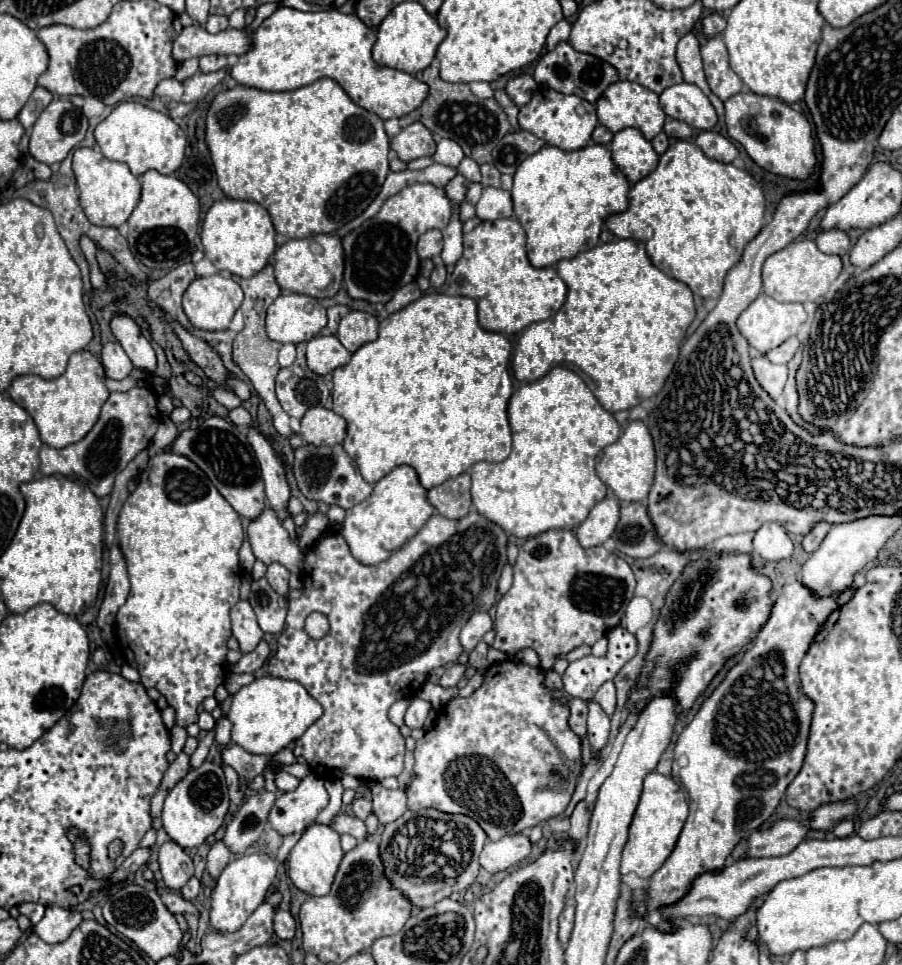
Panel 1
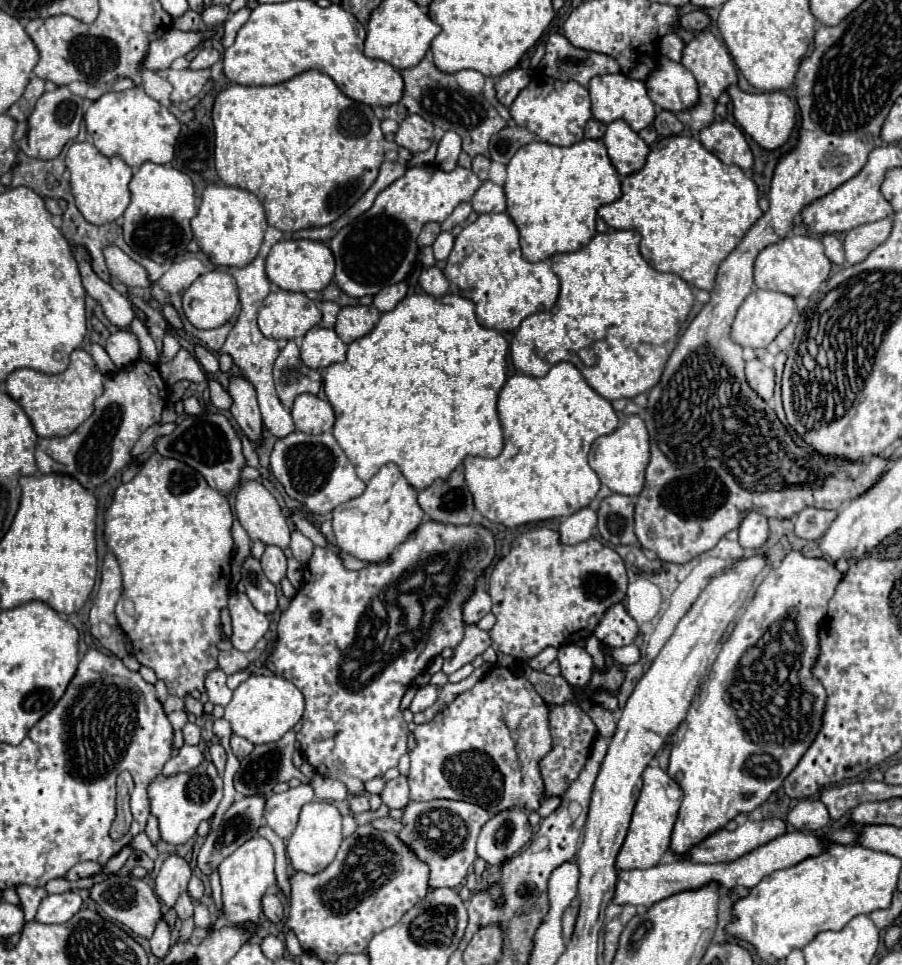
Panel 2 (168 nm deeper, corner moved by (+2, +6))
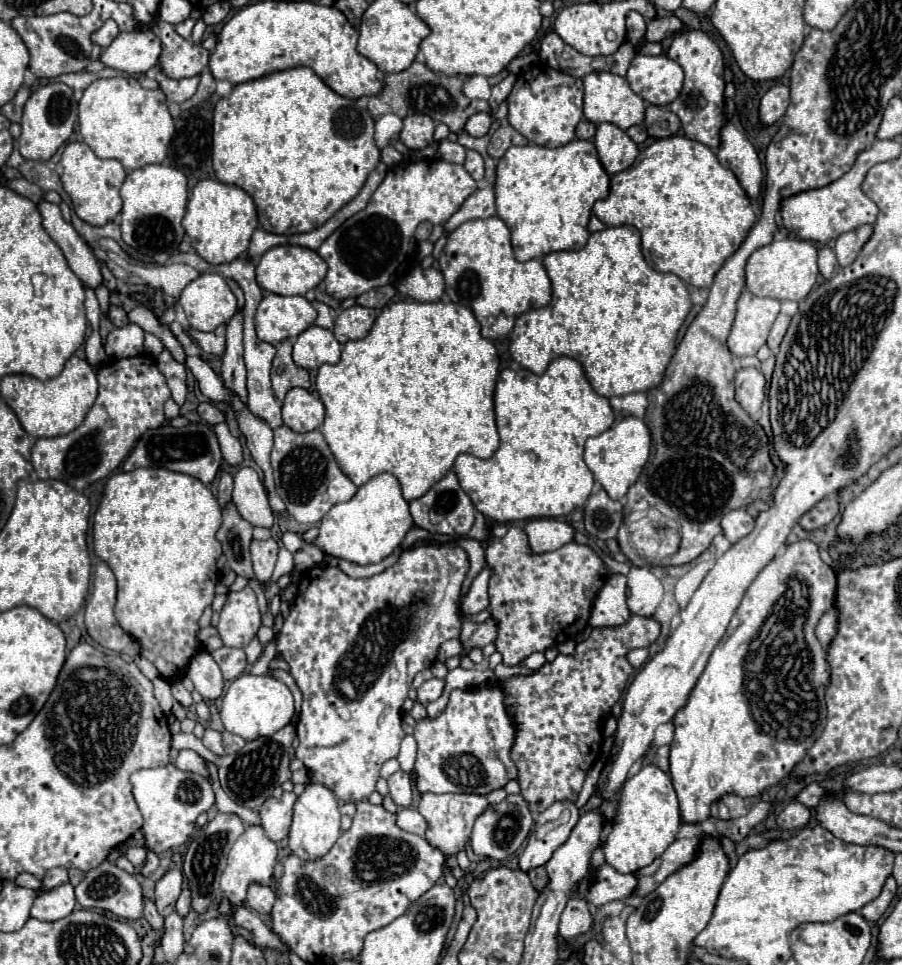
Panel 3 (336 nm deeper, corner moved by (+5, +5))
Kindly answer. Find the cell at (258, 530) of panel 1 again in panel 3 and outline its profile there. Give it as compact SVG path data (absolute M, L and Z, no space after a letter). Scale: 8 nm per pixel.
M239 467L235 475L233 487L233 503L237 505L243 519L247 519L253 527L271 527L273 511L267 503L267 493L263 491L263 483L255 469Z

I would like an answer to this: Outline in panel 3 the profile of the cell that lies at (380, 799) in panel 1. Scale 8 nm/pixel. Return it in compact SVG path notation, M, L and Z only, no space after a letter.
M399 769L387 781L389 781L389 795L393 797L395 805L409 807L413 801L413 777L411 777L411 773L405 773Z

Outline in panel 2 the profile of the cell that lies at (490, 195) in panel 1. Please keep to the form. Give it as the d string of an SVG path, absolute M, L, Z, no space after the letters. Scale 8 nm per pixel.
M486 180L480 190L474 194L472 198L472 208L478 214L486 214L486 212L504 212L506 210L506 196L504 196L504 188Z

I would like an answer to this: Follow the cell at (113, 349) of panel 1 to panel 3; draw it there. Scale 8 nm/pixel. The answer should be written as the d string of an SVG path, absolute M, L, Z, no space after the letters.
M135 323L113 329L105 343L107 357L121 359L121 357L141 355L143 353L143 337L145 337L145 331Z

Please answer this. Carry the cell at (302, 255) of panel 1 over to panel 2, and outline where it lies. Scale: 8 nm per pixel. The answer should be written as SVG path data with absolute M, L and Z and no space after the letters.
M280 240L266 258L266 274L270 282L290 292L320 292L334 278L334 256L328 244L316 240Z

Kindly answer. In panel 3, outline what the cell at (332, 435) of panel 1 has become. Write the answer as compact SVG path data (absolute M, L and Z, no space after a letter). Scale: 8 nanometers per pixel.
M293 387L287 391L285 401L283 401L283 423L297 431L297 433L307 433L317 427L321 427L325 419L325 407L323 403L313 397L307 389Z

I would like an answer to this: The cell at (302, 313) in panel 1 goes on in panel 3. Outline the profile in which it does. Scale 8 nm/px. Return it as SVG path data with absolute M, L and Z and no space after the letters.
M269 293L261 299L255 313L255 327L261 341L279 343L287 337L297 337L313 325L317 311L305 297L283 297Z

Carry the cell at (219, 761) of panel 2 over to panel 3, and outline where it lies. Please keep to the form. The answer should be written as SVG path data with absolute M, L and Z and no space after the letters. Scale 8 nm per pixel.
M207 727L201 741L203 741L203 745L205 745L209 751L213 751L213 753L217 753L217 755L223 755L223 745L221 745L221 733L219 733L219 731Z

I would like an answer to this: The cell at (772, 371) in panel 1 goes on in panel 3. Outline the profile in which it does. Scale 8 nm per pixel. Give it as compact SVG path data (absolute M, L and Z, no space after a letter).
M739 369L735 375L735 399L753 417L759 417L765 399L765 377L759 369Z

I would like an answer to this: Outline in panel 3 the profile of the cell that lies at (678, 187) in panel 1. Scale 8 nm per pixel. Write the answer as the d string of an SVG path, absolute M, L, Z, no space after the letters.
M679 135L657 139L637 155L635 165L611 175L609 195L593 205L593 213L609 227L637 227L641 233L645 261L655 271L673 273L693 287L711 287L715 273L741 247L755 223L751 201L735 175L717 161L715 153L707 145Z

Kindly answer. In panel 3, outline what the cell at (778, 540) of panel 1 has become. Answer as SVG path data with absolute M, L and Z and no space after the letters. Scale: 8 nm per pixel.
M745 509L729 511L729 513L721 519L721 529L723 529L723 535L727 537L729 543L735 543L735 541L739 541L743 535L747 535L753 525L755 525L755 519L753 519Z

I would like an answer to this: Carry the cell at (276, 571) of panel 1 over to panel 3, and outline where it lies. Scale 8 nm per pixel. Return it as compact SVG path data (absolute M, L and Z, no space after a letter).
M273 539L267 541L251 541L251 561L253 561L253 573L261 583L267 583L271 579L275 561L277 561L277 543Z

